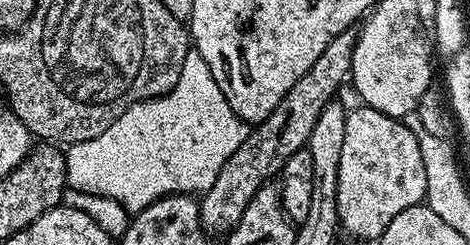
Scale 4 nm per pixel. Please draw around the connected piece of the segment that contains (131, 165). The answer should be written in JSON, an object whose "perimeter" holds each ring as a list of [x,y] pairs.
{"perimeter":[[[194,49],[182,61],[178,85],[165,95],[130,105],[122,117],[90,141],[67,148],[67,186],[84,195],[113,199],[128,213],[146,209],[166,195],[203,193],[248,136],[249,124],[238,118],[222,97],[210,65]]]}

